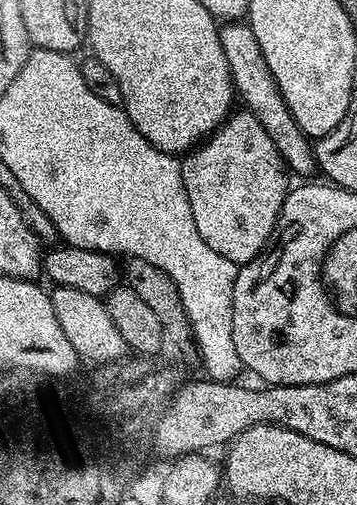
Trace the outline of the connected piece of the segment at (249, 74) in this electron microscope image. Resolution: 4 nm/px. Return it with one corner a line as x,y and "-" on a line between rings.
226,22
218,29
220,34
220,46
224,46
224,58
228,58
228,68
232,74
232,82
234,90
239,101
244,103
245,111
252,114
252,118
256,118
256,122
260,122
260,126
264,126
264,130
268,133
268,138
272,138
272,146
276,146
276,150
280,154
283,164
291,173
294,172
298,178
310,178
315,175
316,165
314,162
314,144
311,137
304,134
304,130
300,130
300,126
296,126
296,120
292,118
292,114
288,110
288,106
284,102
284,94
280,94
280,86
276,86
276,78
272,78
272,70
268,70
268,62
264,62
264,50
260,50
260,42
256,42
256,34
252,34
249,23
246,22

